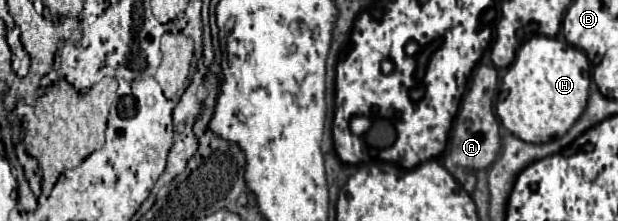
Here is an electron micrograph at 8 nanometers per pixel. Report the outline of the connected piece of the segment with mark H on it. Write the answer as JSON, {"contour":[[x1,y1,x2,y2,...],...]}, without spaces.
{"contour":[[532,36,522,42,514,62,500,80,496,114,500,124,524,142,548,142,560,138,582,114,588,100,590,62,582,50,564,44,562,38]]}

